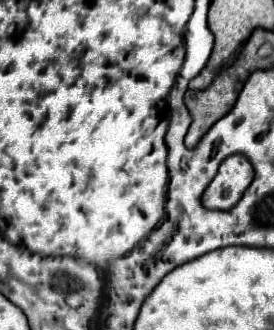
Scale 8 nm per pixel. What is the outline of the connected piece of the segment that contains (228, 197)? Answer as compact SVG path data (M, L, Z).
M230 156L220 164L216 178L206 188L202 202L206 208L228 210L232 208L250 186L254 170L244 156Z

